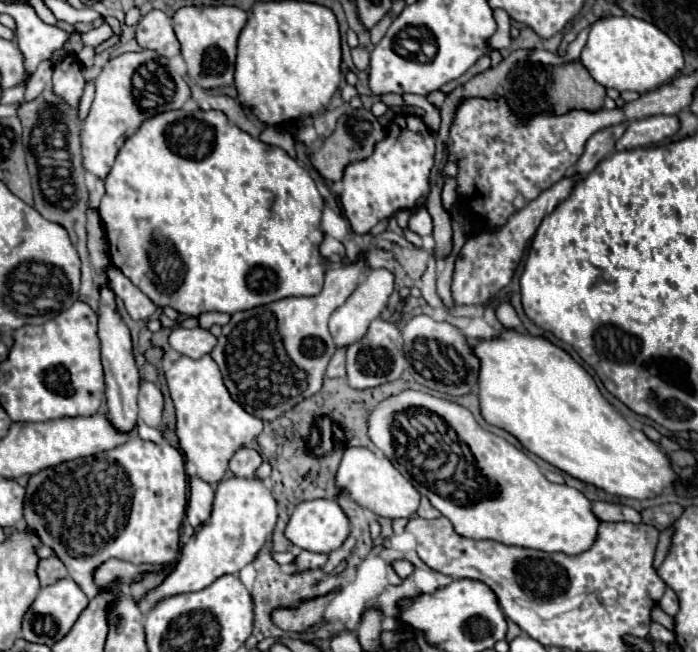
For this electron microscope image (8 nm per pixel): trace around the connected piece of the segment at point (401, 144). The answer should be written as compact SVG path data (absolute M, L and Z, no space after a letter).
M407 115L405 121L407 127L397 137L387 135L375 145L375 151L371 157L367 157L367 161L355 161L347 165L343 173L343 213L349 219L351 229L359 235L369 233L377 221L391 217L395 211L411 209L419 197L429 193L429 171L433 167L435 137L431 131L427 131L419 117Z

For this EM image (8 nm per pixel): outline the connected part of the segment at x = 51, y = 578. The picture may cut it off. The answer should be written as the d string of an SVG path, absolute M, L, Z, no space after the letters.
M57 557L41 559L37 575L39 575L41 587L47 587L47 585L51 585L51 583L55 583L59 579L65 579L67 577L67 567Z

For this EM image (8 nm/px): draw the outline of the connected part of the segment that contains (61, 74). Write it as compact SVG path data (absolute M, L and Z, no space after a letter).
M65 55L61 61L53 67L53 93L57 97L63 97L71 107L79 105L79 99L83 95L85 77L79 61L75 55Z

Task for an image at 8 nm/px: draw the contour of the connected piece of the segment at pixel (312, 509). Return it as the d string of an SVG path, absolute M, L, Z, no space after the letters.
M313 499L313 501L299 503L285 527L285 537L293 545L297 545L305 551L313 551L313 553L335 551L337 547L341 547L341 543L347 539L347 535L349 535L349 519L341 511L337 501L333 501L333 499Z

